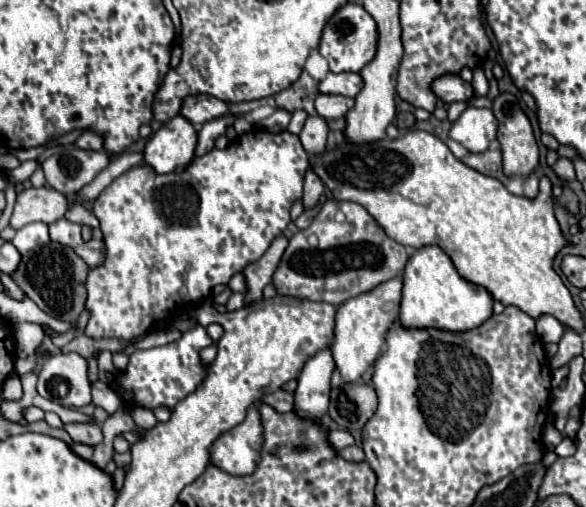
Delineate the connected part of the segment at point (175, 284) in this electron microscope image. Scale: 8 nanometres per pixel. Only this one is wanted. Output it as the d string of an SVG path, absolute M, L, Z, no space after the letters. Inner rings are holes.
M254 128L254 130L238 136L224 150L212 148L204 156L194 156L192 162L182 172L158 174L148 164L142 164L142 166L132 166L130 170L120 174L120 178L116 178L108 188L102 190L102 194L94 200L94 206L92 206L92 214L98 218L100 230L102 230L102 236L104 236L102 238L102 242L104 242L104 262L100 266L94 266L94 268L88 270L88 278L86 278L86 290L88 290L86 310L88 310L90 318L88 318L84 334L88 338L94 338L94 340L98 340L98 338L134 340L134 338L138 338L142 334L150 334L152 330L168 328L170 326L170 318L176 316L178 312L192 312L198 302L202 302L202 300L206 300L210 296L214 286L228 284L230 278L236 272L242 272L246 268L246 264L258 260L266 252L270 242L278 234L282 234L282 230L290 224L290 220L292 220L290 218L290 208L292 208L294 200L302 198L302 184L304 184L304 174L306 174L308 164L310 164L310 158L304 152L298 136L294 136L290 132L270 134L270 132L262 130L262 128Z

